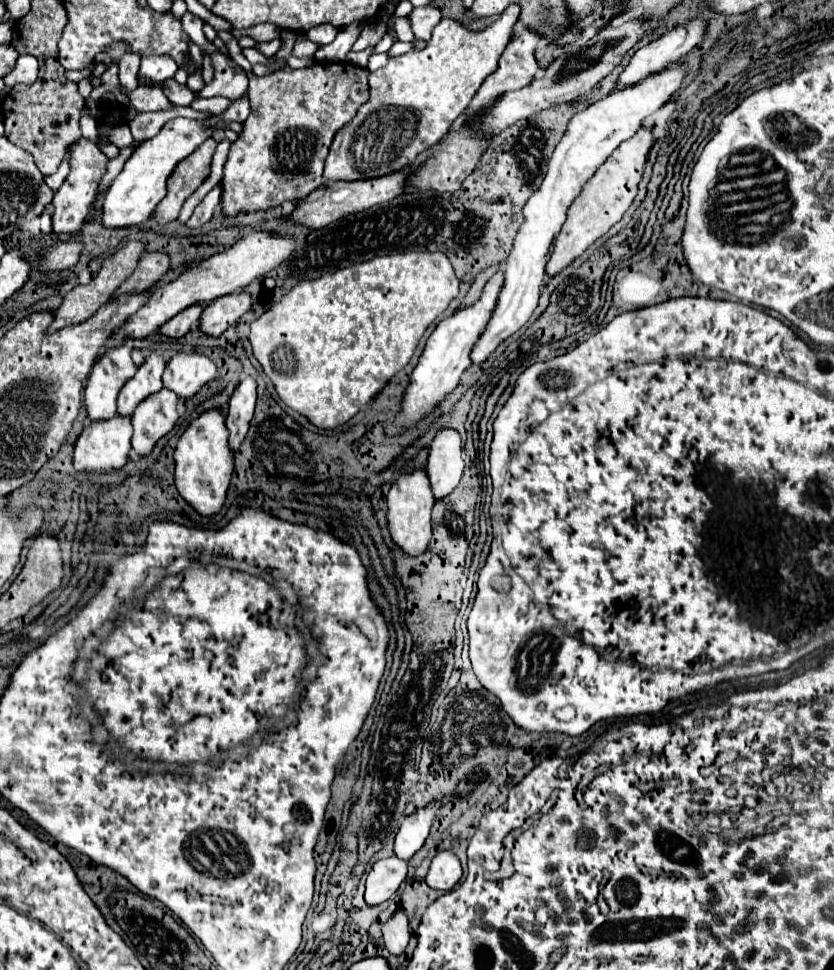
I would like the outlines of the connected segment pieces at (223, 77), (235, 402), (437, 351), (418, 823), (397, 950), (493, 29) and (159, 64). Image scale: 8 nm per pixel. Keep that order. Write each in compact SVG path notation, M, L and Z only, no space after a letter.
M220 52L213 53L210 57L214 66L214 78L198 92L198 96L224 96L230 100L242 96L248 86L246 72Z
M244 376L240 384L236 386L234 394L230 396L228 402L228 418L226 426L230 430L230 448L232 452L238 450L240 442L244 440L252 414L254 414L254 404L256 404L256 380L252 376Z
M500 268L482 288L482 294L478 296L478 302L474 306L464 306L444 318L436 330L430 334L426 348L410 376L410 386L406 390L404 402L402 402L402 412L396 416L394 422L386 424L386 434L400 434L408 426L414 426L420 418L424 418L428 412L440 404L440 400L454 390L454 386L460 380L460 374L472 364L470 362L470 346L478 342L478 334L486 330L486 322L490 322L490 314L494 312L494 302L498 302L498 294L502 292L502 282L504 282L504 270Z
M434 798L432 802L428 802L424 808L418 808L414 814L406 816L398 834L396 834L396 844L394 844L394 854L398 858L410 860L424 844L424 840L428 838L430 826L436 818L436 814L442 810L444 800Z
M403 912L394 913L384 926L384 942L392 954L402 954L408 944L408 918Z
M510 4L500 18L486 26L482 32L468 30L462 22L442 18L440 24L434 28L430 42L418 52L406 52L404 56L390 58L384 68L370 72L370 100L362 104L352 122L348 122L342 130L336 132L330 154L324 166L324 178L328 180L360 180L360 178L376 178L394 172L394 168L404 168L412 164L420 154L424 154L430 146L438 144L442 136L448 134L454 120L466 110L478 88L482 86L484 78L490 76L496 66L502 50L512 40L512 30L518 22L520 6Z
M166 54L142 58L138 80L140 80L140 84L144 84L146 80L162 84L166 78L172 78L176 74L176 70L178 70L178 64L174 62L174 58L166 58Z

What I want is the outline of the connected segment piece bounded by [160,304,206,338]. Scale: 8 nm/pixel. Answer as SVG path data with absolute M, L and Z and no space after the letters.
M196 304L196 306L188 306L188 310L182 310L180 314L176 314L174 318L170 318L170 322L166 322L160 332L168 338L180 338L184 336L190 328L194 328L196 322L200 322L202 312L204 312L206 304Z

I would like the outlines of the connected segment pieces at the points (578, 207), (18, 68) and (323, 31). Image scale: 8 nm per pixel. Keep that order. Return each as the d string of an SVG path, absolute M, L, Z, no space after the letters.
M640 128L632 138L622 142L622 146L618 146L614 154L584 184L580 196L568 208L568 218L558 238L554 240L554 250L552 250L550 262L546 264L546 274L548 274L546 282L554 274L558 274L562 268L566 268L572 260L576 260L596 238L604 236L624 216L624 212L630 208L632 200L638 194L638 184L642 180L652 142L654 142L652 128Z
M21 55L10 74L6 74L4 84L14 86L18 82L22 84L32 84L38 78L39 65L38 61L32 55Z
M320 24L320 26L314 26L312 30L306 32L306 36L318 44L318 46L324 46L324 44L330 44L334 38L336 38L336 28L330 26L330 24Z

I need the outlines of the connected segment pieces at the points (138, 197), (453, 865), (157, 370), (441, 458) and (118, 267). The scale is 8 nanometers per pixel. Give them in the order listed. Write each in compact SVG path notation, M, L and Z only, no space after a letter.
M172 118L168 120L162 130L140 144L136 152L126 160L122 172L114 178L110 184L104 200L102 200L102 224L106 228L122 228L122 226L134 226L148 220L148 216L154 212L158 202L166 196L166 182L170 174L174 172L176 164L184 160L188 154L192 154L206 138L214 136L218 130L230 128L234 132L242 130L242 124L238 122L216 122L214 126L206 126L210 118L202 120L188 120L188 118Z
M438 852L432 860L426 882L428 886L438 890L452 890L460 876L462 876L460 860L452 852Z
M152 350L144 364L138 366L136 374L122 386L118 394L118 414L132 414L146 396L158 392L162 388L164 368L164 356L158 350Z
M440 428L430 444L428 454L428 478L434 490L434 498L444 498L450 494L462 476L462 438L454 428Z
M130 240L124 244L124 248L120 248L114 256L108 256L98 274L88 282L88 284L78 284L70 294L64 296L64 302L62 306L56 310L56 316L54 316L54 322L52 326L48 328L50 332L58 330L58 328L64 328L68 324L76 324L76 322L84 322L86 318L90 318L102 304L106 304L110 300L110 296L118 290L118 286L132 274L132 270L138 266L138 260L140 256L144 254L144 244L140 240Z

